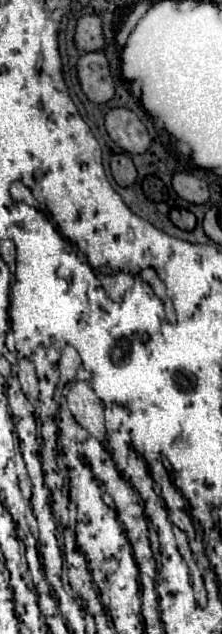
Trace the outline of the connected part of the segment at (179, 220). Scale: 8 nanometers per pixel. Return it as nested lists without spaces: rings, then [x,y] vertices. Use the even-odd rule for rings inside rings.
[[[171,209],[169,219],[179,229],[185,229],[185,231],[193,231],[193,227],[195,227],[195,215],[191,211],[187,211],[187,209]]]

